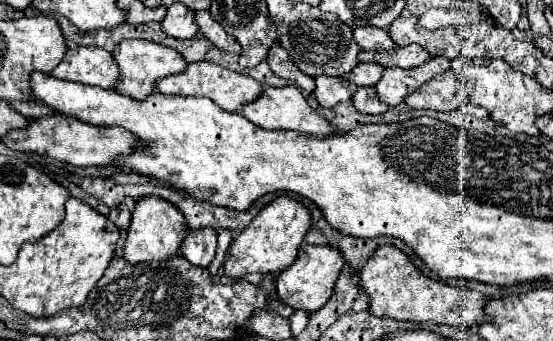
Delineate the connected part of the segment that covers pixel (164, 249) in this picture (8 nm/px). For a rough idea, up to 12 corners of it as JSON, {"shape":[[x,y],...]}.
{"shape":[[143,197],[131,217],[123,257],[171,259],[187,221],[175,205]]}

